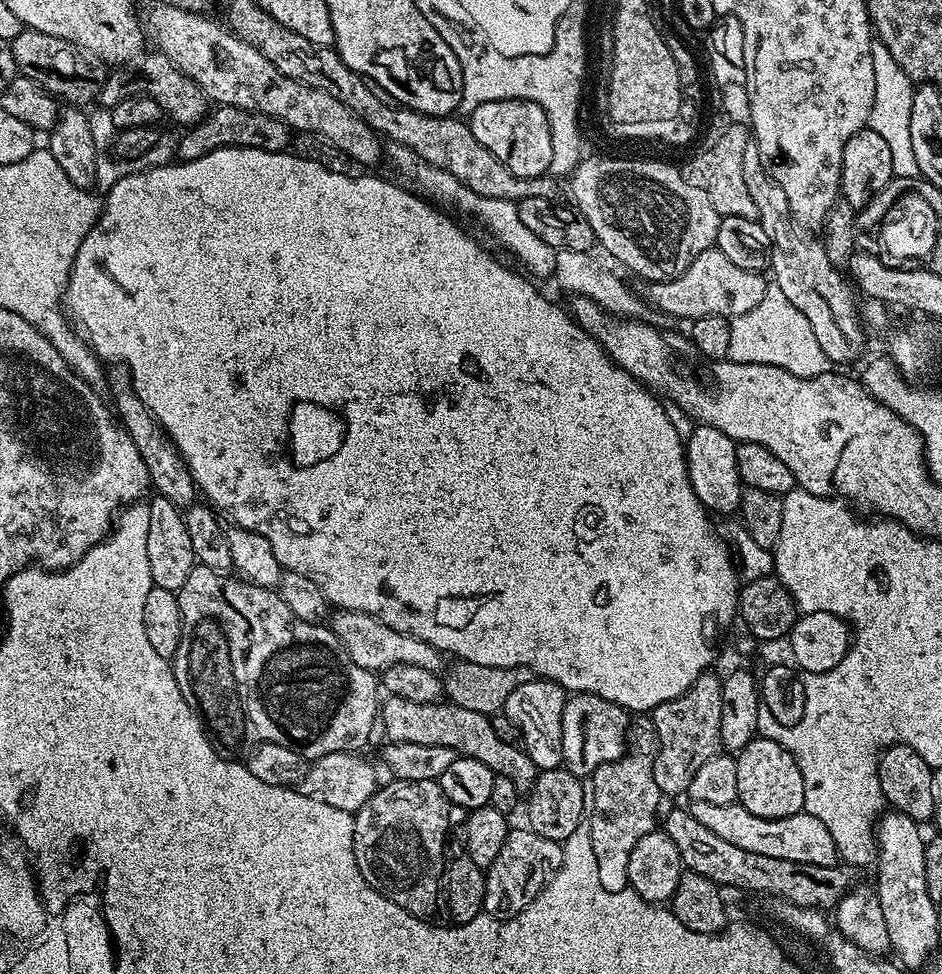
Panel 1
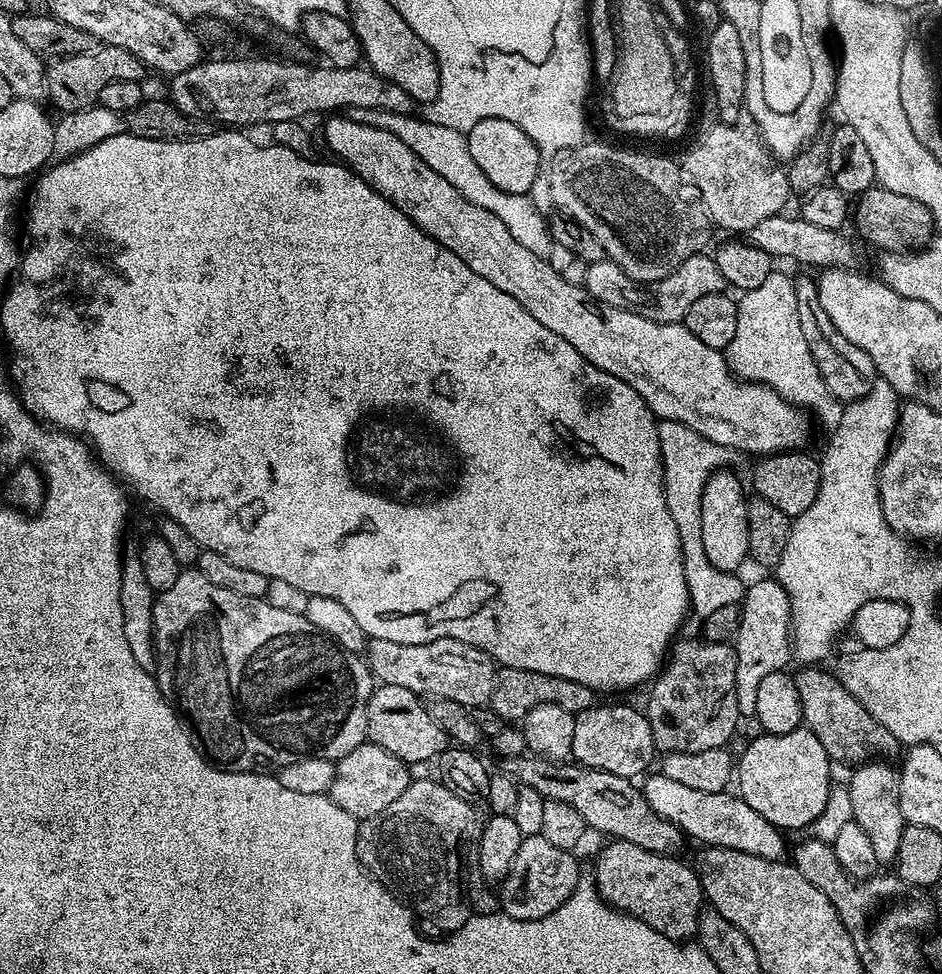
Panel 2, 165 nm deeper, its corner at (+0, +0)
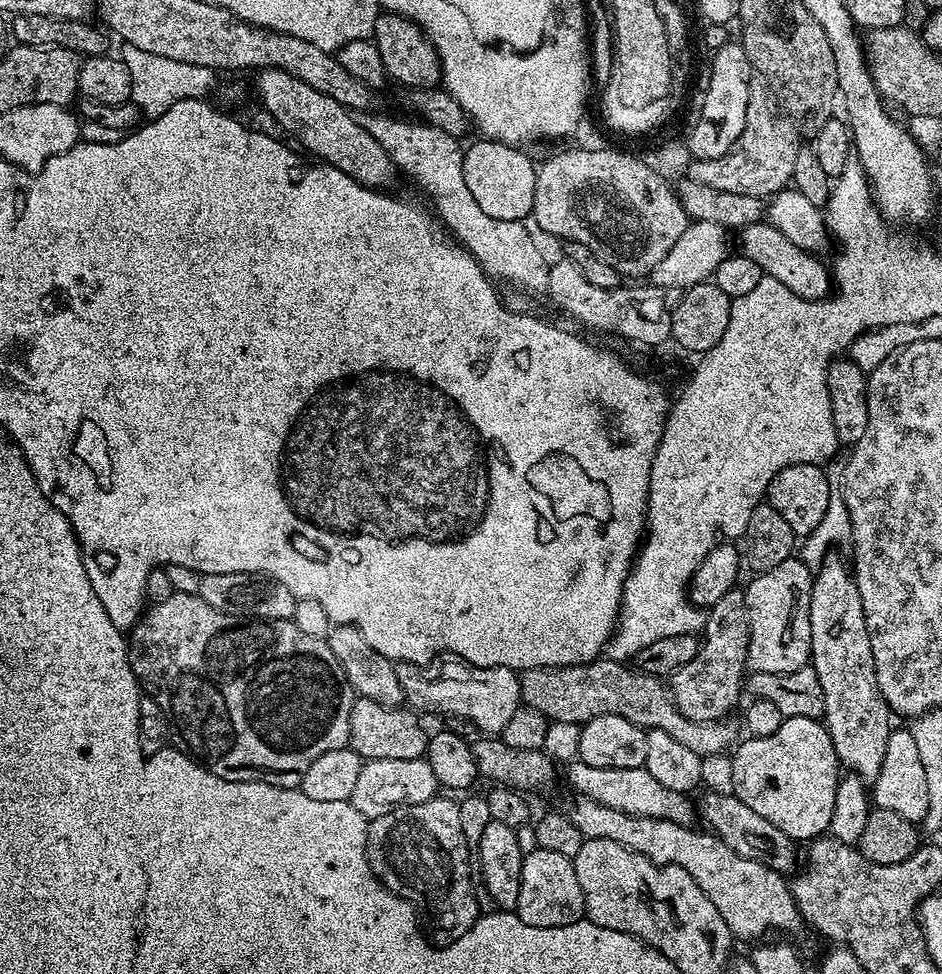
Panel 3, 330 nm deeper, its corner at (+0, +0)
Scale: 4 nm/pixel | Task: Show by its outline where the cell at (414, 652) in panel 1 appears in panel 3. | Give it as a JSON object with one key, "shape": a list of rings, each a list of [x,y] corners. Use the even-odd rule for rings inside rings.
{"shape":[[[396,664],[398,674],[398,686],[402,686],[405,701],[413,709],[424,712],[441,712],[444,716],[457,716],[460,720],[469,720],[476,728],[481,728],[481,733],[498,734],[510,722],[510,717],[514,715],[514,710],[522,707],[520,699],[520,677],[511,668],[472,668],[469,671],[468,680],[460,682],[458,680],[430,680],[426,673],[420,673],[421,669],[415,664]]]}

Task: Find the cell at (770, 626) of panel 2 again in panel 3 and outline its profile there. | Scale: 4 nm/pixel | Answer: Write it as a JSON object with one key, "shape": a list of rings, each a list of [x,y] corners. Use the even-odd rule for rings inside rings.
{"shape":[[[803,559],[778,562],[765,572],[757,572],[744,592],[748,607],[748,662],[752,672],[782,674],[798,670],[809,663],[812,655],[810,634],[810,594],[813,569]]]}

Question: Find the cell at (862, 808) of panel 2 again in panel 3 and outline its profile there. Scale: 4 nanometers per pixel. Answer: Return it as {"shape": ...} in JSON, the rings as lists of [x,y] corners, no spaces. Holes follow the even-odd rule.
{"shape":[[[829,554],[824,557],[823,564],[815,569],[812,577],[812,593],[810,594],[810,634],[812,635],[812,655],[810,657],[810,667],[818,674],[818,683],[822,685],[824,691],[824,714],[822,723],[827,728],[830,738],[834,742],[834,750],[836,756],[840,760],[841,765],[851,775],[860,776],[866,782],[874,782],[880,776],[882,770],[882,762],[886,758],[886,742],[890,738],[894,727],[894,716],[890,711],[886,698],[882,698],[882,690],[878,690],[878,678],[874,670],[874,650],[870,650],[870,634],[866,630],[866,618],[862,610],[862,598],[858,594],[858,586],[856,585],[856,577],[848,568],[839,560],[835,554]]]}

